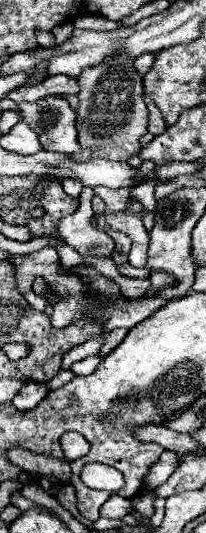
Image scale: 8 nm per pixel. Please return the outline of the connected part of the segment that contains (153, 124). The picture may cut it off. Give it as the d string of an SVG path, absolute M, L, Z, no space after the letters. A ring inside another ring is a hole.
M144 93L144 101L149 110L148 131L154 136L164 133L167 126L162 118L162 114L154 102Z

